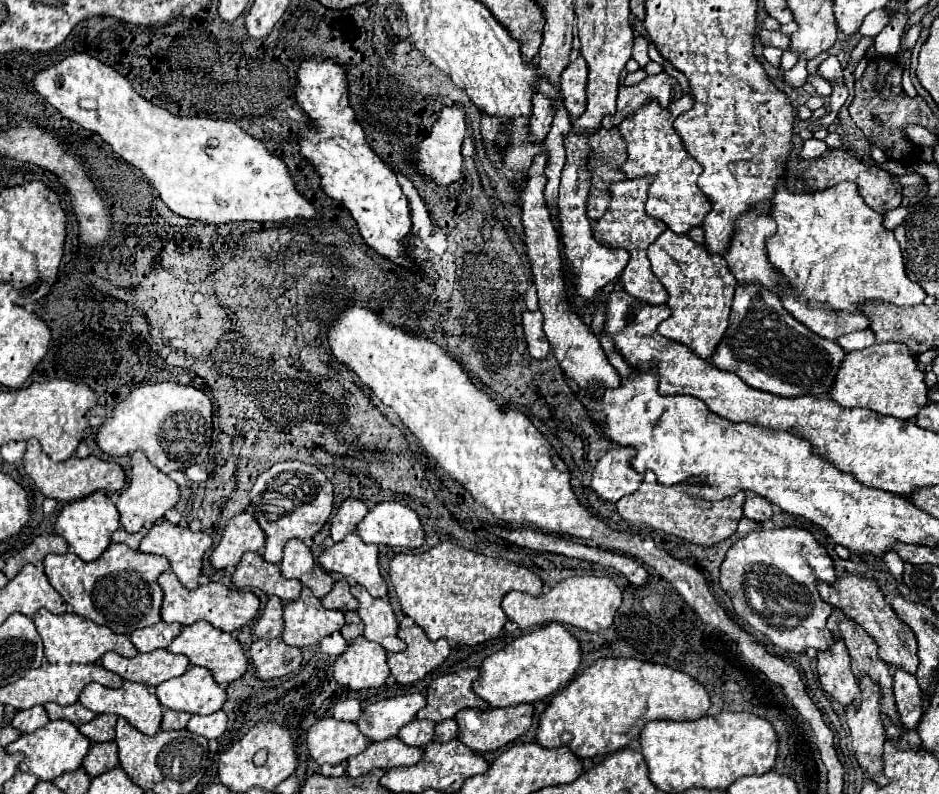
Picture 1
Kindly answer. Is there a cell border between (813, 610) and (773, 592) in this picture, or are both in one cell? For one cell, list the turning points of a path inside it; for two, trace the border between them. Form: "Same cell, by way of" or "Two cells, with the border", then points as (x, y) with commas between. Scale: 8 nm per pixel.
Same cell, by way of (793, 608)

